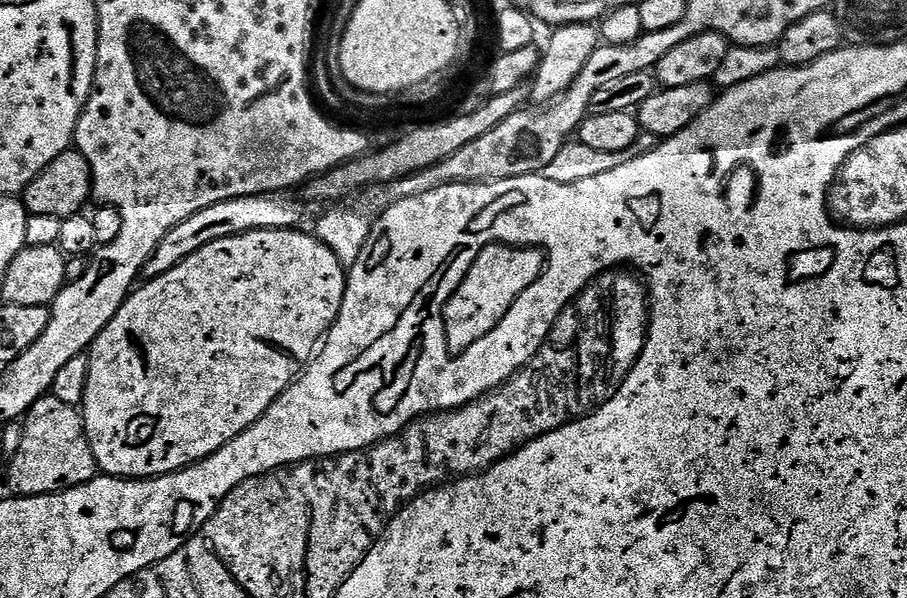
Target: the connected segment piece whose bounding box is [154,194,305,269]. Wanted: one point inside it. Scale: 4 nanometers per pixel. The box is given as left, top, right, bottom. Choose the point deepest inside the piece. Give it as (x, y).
(243, 214)

